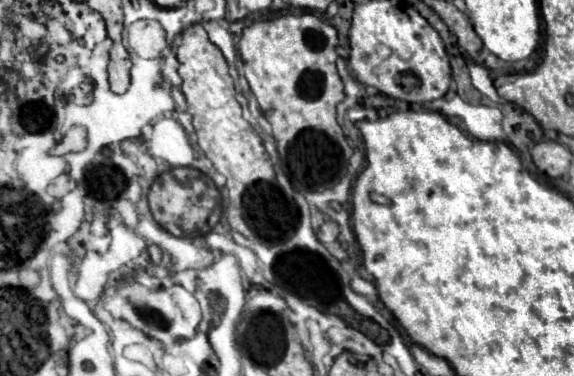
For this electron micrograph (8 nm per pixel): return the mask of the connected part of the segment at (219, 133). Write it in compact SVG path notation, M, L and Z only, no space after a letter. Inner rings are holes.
M194 24L182 32L176 58L180 62L178 74L182 76L180 90L192 116L198 146L210 158L214 168L226 178L226 188L240 194L240 186L248 186L248 178L268 178L268 174L274 174L262 138L254 132L250 122L244 120L242 106L234 98L236 92L228 74L228 64L222 52L208 40L202 24Z

